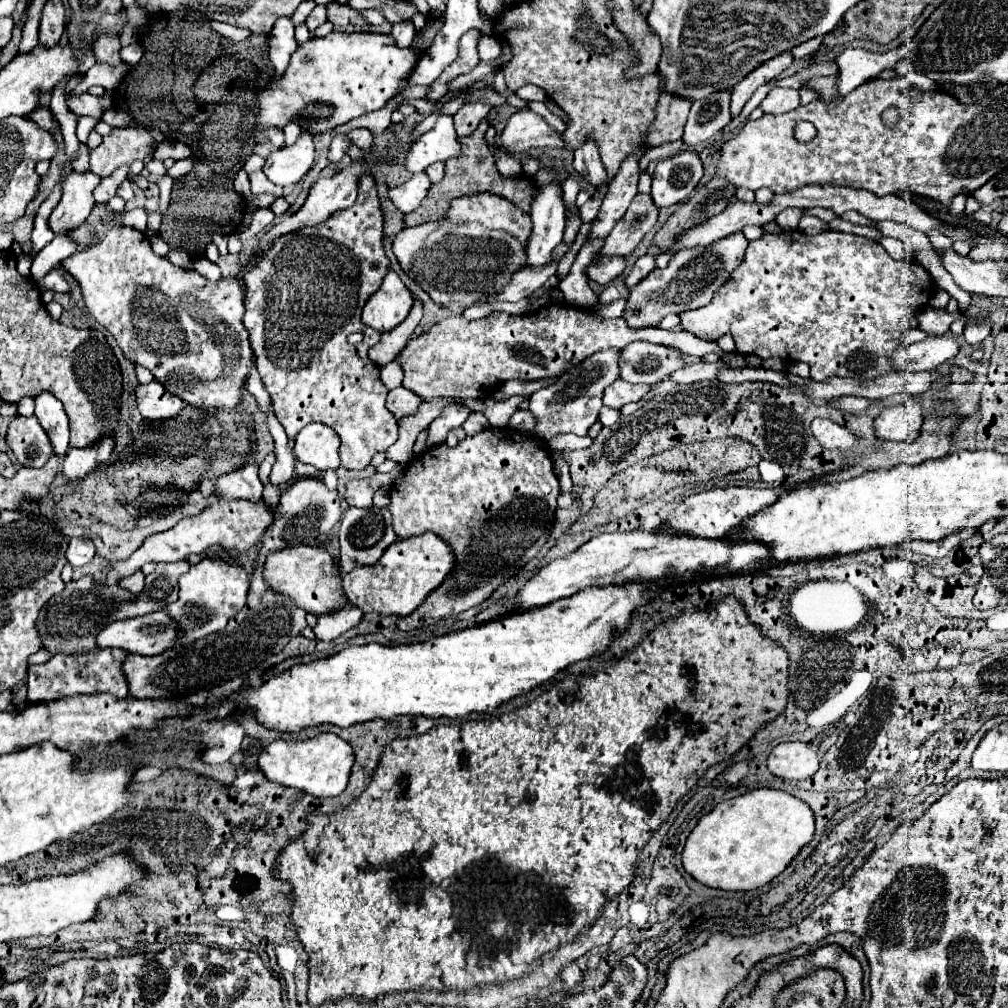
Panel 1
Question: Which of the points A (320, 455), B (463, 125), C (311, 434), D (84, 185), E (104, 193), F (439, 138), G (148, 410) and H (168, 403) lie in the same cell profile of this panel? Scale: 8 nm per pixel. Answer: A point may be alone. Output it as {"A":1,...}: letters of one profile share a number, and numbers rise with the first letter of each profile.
{"A":1,"B":2,"C":1,"D":3,"E":4,"F":5,"G":6,"H":6}

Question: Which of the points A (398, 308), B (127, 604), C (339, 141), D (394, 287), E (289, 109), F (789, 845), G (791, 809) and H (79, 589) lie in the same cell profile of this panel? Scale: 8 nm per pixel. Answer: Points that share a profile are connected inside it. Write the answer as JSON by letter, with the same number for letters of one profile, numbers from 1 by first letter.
{"A":1,"B":2,"C":3,"D":1,"E":4,"F":5,"G":5,"H":2}

